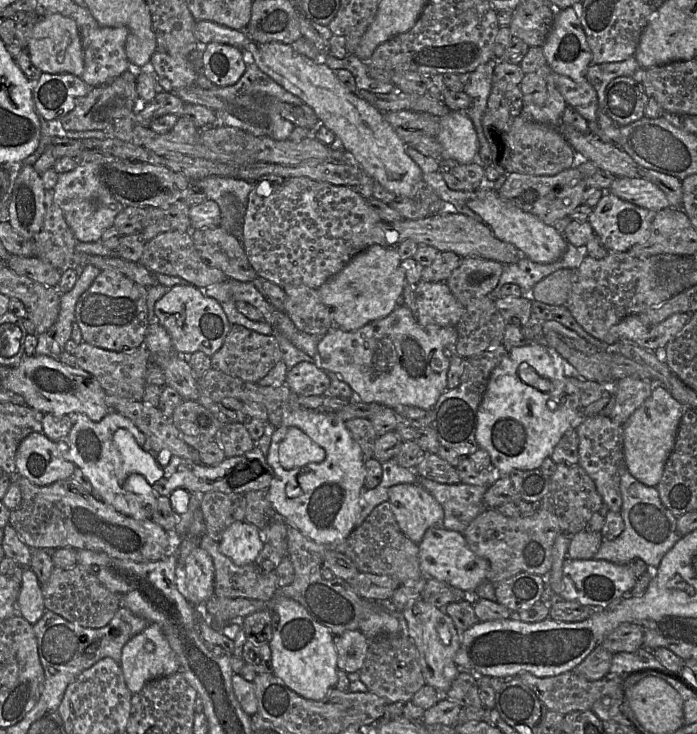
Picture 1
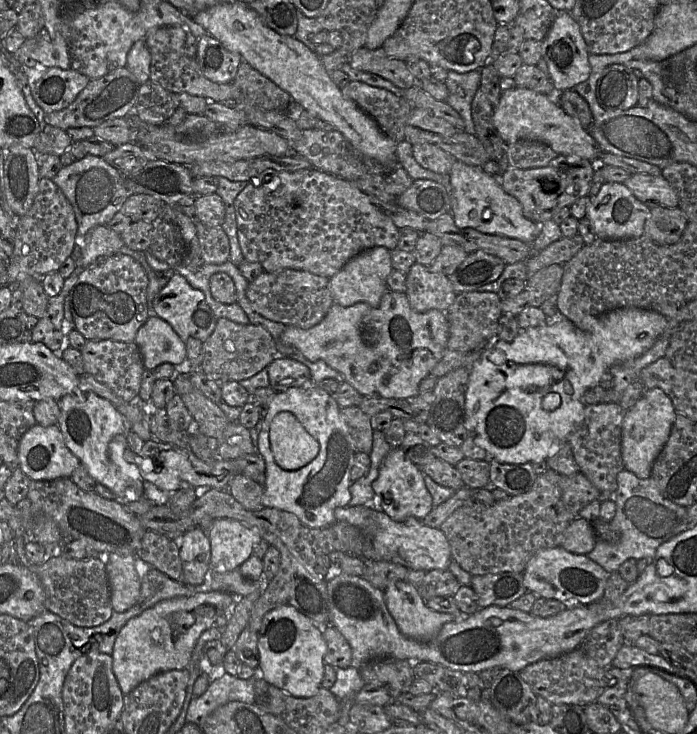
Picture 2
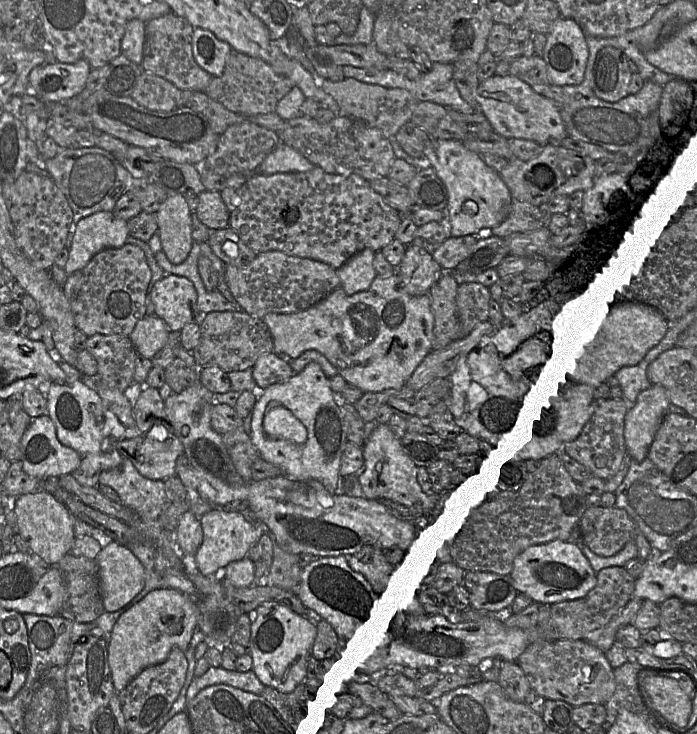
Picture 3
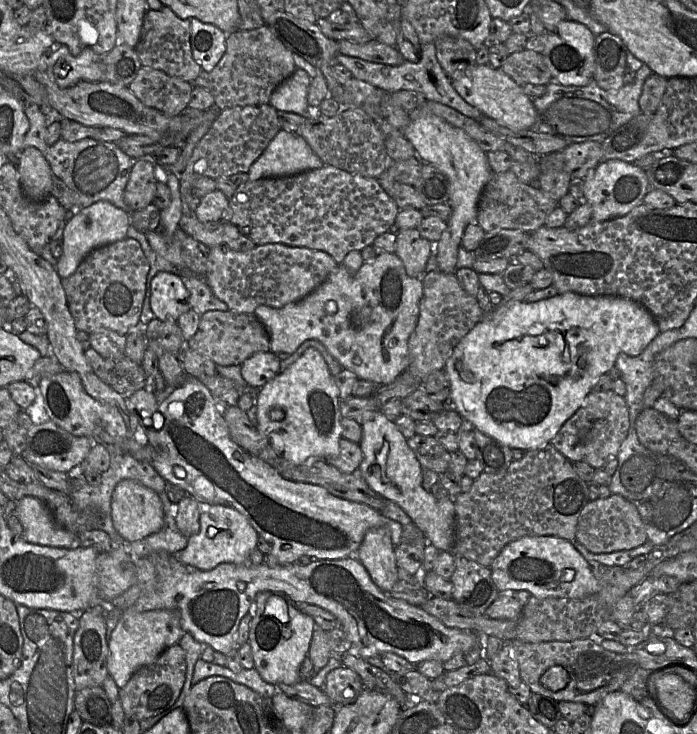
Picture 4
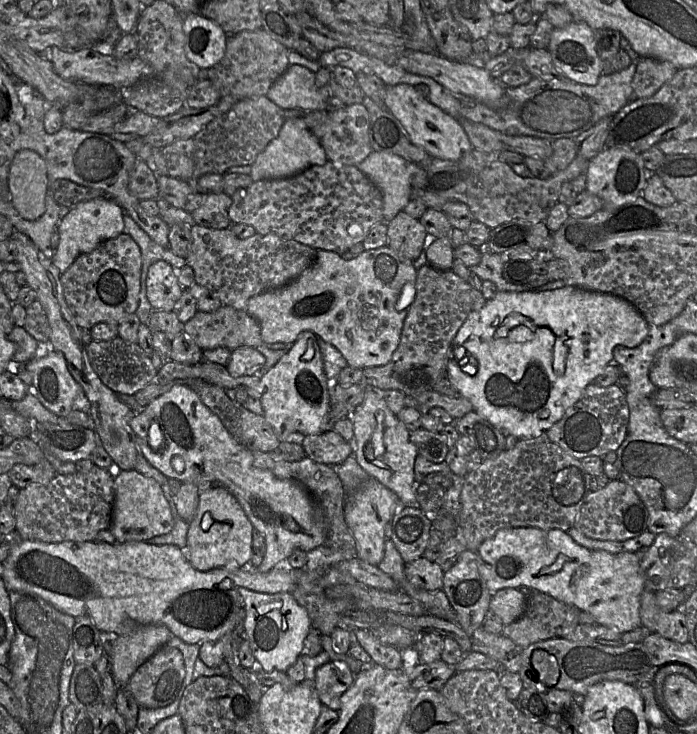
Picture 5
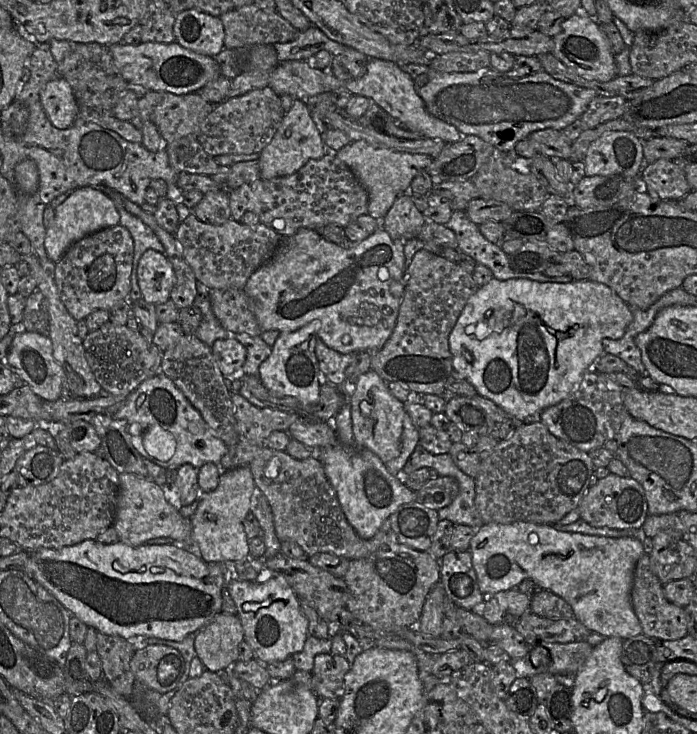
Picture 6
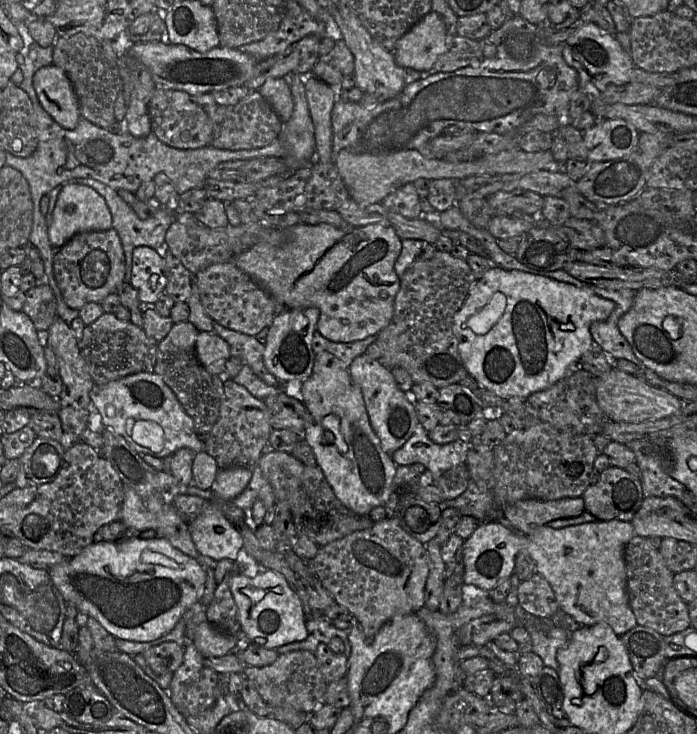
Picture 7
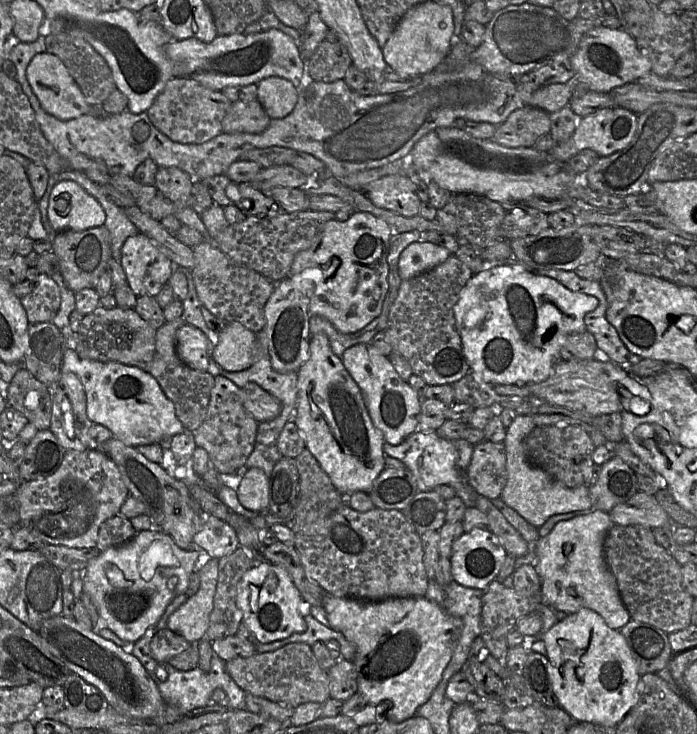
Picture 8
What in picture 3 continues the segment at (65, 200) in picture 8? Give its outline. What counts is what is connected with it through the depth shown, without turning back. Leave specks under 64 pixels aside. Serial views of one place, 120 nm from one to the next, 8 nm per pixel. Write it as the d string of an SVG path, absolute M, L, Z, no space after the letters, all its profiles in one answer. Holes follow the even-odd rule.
M97 212L82 218L72 239L66 274L83 269L100 251L108 248L120 248L129 236L127 221L117 219L112 212Z

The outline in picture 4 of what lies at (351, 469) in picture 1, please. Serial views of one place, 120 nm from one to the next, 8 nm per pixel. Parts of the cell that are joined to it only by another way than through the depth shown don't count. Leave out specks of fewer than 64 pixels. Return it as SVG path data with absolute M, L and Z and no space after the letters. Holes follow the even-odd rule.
M313 347L306 349L292 365L257 390L257 417L257 427L269 439L270 446L293 464L303 464L313 459L334 458L339 455L339 441L342 438L339 390L317 349ZM274 408L280 408L285 412L284 419L274 421L270 418L270 411Z

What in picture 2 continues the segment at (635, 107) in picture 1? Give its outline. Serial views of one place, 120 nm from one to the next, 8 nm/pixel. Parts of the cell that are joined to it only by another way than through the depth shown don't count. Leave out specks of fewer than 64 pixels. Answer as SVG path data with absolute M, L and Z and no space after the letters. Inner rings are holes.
M622 64L609 65L597 81L597 101L605 109L628 110L638 105L638 82L630 68Z

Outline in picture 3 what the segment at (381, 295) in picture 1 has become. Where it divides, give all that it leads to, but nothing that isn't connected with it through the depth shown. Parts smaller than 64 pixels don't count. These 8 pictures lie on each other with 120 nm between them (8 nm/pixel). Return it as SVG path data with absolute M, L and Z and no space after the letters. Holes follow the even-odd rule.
M363 249L337 269L340 286L346 294L353 295L369 289L377 276L373 265L375 253L372 249Z

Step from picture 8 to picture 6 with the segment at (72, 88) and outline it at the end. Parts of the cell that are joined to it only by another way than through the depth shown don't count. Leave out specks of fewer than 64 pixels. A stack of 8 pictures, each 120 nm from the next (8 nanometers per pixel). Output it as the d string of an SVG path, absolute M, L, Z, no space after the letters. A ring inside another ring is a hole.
M60 76L49 81L41 92L41 103L50 122L59 129L70 127L77 119L79 106L71 85Z

